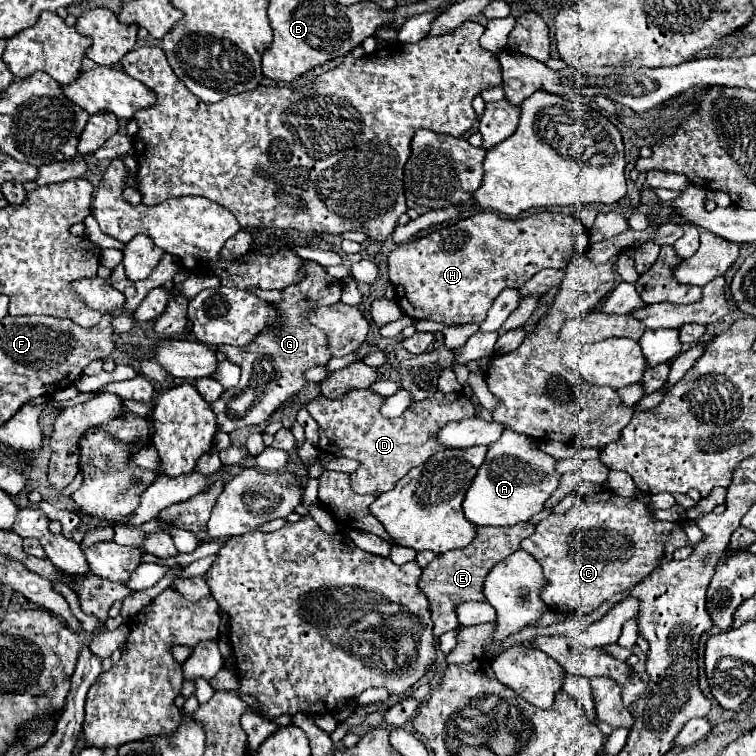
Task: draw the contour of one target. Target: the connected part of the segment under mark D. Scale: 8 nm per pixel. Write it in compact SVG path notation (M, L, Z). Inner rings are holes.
M350 390L338 400L318 396L306 404L306 410L320 424L320 450L326 454L346 456L360 462L360 468L350 474L350 486L358 494L388 492L412 468L424 464L432 454L442 451L436 436L450 420L470 418L470 402L462 392L436 392L422 404L412 404L398 418L380 416L384 396L372 390Z

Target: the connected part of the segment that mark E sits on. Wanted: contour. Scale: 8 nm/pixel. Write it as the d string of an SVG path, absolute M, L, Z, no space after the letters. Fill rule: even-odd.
M522 522L506 528L478 528L476 538L466 546L458 550L448 550L444 554L438 554L426 568L420 580L420 588L426 592L430 606L432 606L432 620L434 620L434 634L440 636L448 630L458 628L458 616L456 608L462 602L482 602L484 600L484 578L496 566L500 560L504 560L508 554L520 550L520 542L534 532L534 524Z

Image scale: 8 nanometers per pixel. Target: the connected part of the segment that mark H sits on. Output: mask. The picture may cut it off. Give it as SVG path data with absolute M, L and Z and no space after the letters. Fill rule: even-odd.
M478 212L474 216L468 216L464 220L456 220L436 232L430 232L428 236L410 240L406 244L400 244L396 250L390 252L390 280L394 280L394 288L396 288L396 302L400 304L402 312L408 314L414 320L432 320L432 322L440 322L444 326L458 326L458 324L466 324L466 322L476 322L480 324L486 316L486 310L492 306L494 298L508 286L512 288L520 288L524 282L528 282L536 272L544 270L544 268L566 268L570 264L570 260L576 254L576 240L580 244L580 240L584 238L584 226L580 224L580 220L576 216L566 216L566 214L558 214L558 212L540 212L540 214L532 214L526 218L506 218L506 216L498 216L494 212Z

